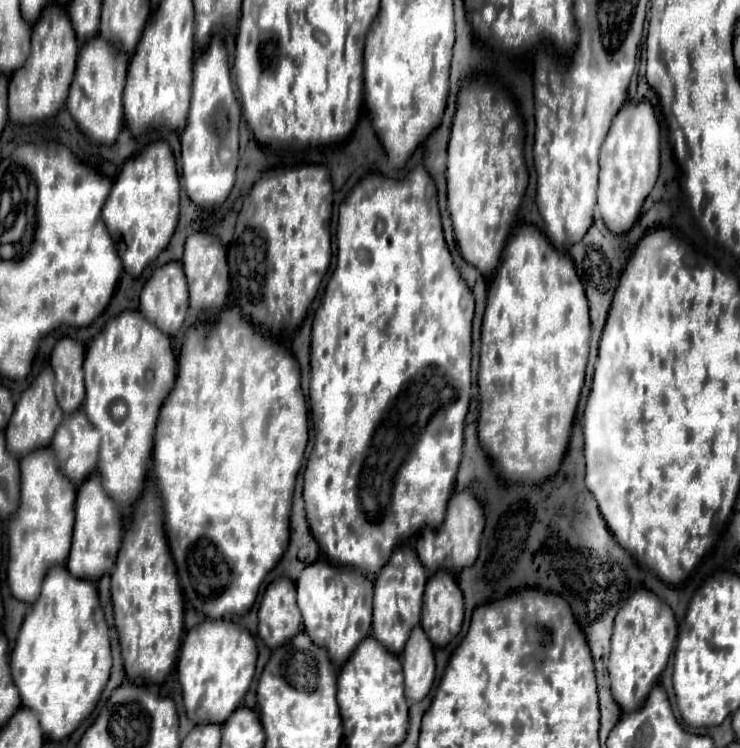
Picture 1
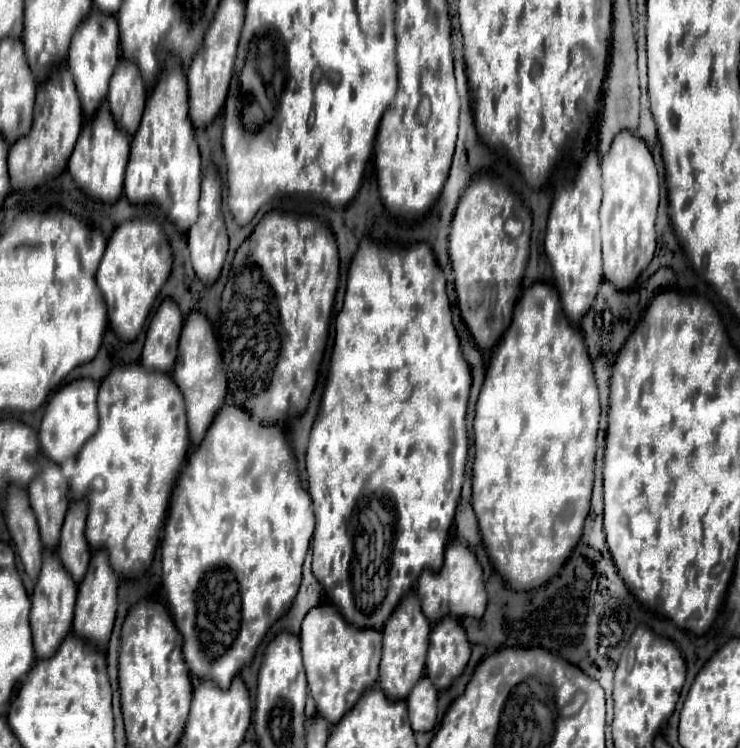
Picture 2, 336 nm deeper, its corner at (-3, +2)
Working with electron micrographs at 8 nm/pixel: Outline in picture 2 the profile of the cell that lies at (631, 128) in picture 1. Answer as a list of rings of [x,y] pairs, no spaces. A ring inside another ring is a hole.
[[[620,131],[608,153],[602,157],[602,255],[604,277],[620,289],[628,289],[648,267],[656,249],[656,213],[658,213],[658,171],[644,139],[630,131]]]

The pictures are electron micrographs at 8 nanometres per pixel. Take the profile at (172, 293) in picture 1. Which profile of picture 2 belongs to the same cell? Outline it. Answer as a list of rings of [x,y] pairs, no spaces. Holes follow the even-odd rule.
[[[164,299],[156,309],[150,327],[146,331],[146,341],[142,349],[142,365],[146,369],[170,373],[176,347],[182,331],[182,313],[174,299]]]

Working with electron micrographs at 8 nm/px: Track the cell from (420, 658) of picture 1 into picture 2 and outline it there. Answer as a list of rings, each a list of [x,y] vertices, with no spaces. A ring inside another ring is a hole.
[[[422,677],[406,697],[410,723],[414,731],[430,731],[436,723],[436,703],[438,691],[428,677]]]

